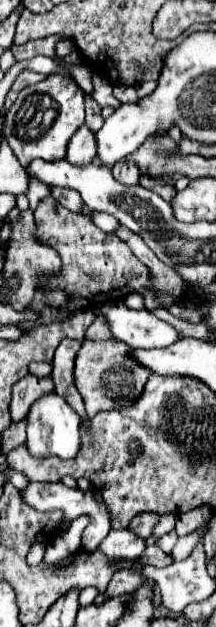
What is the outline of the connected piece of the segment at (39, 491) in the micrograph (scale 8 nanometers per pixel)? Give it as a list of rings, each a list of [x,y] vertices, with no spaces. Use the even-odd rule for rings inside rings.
[[[29,483],[29,487],[23,493],[25,503],[29,503],[31,507],[35,507],[37,511],[49,511],[49,509],[61,509],[64,514],[63,523],[70,523],[73,519],[77,519],[79,515],[87,515],[89,517],[89,525],[85,527],[85,537],[81,541],[81,547],[85,551],[93,551],[103,537],[111,531],[111,513],[109,507],[103,503],[103,499],[99,499],[99,495],[95,491],[87,491],[83,493],[81,489],[69,489],[63,483]]]

